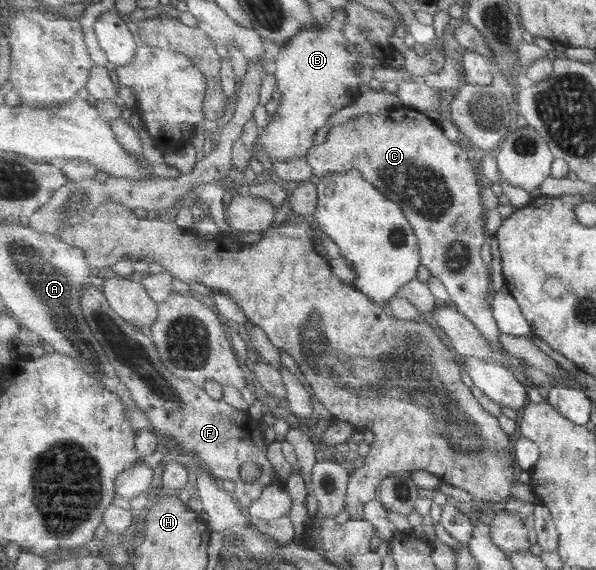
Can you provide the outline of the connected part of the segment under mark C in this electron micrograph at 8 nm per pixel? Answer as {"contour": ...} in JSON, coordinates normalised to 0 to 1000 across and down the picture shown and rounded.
{"contour":[[[671,184],[654,191],[644,191],[634,198],[609,198],[592,205],[584,218],[577,221],[560,223],[549,240],[544,253],[527,254],[518,263],[518,268],[512,272],[513,282],[522,286],[525,302],[534,312],[550,307],[554,304],[577,304],[579,300],[601,298],[607,302],[621,321],[626,321],[644,342],[649,342],[656,351],[673,358],[674,370],[681,370],[681,381],[688,386],[691,398],[695,400],[696,411],[703,419],[703,432],[706,440],[706,463],[713,465],[723,477],[725,484],[737,486],[742,496],[748,502],[752,514],[755,516],[757,526],[763,532],[763,539],[772,549],[782,553],[799,570],[802,579],[812,584],[819,604],[826,614],[839,614],[844,607],[839,602],[839,577],[836,577],[834,561],[829,556],[829,544],[826,533],[826,489],[822,468],[809,458],[809,433],[815,426],[815,416],[812,416],[812,367],[809,367],[809,346],[805,346],[805,325],[802,325],[802,314],[799,314],[799,300],[785,279],[785,268],[768,258],[763,249],[755,247],[745,230],[735,219],[735,214],[725,212],[721,205],[715,205],[711,196],[696,193],[695,189],[685,189],[683,186]]]}

